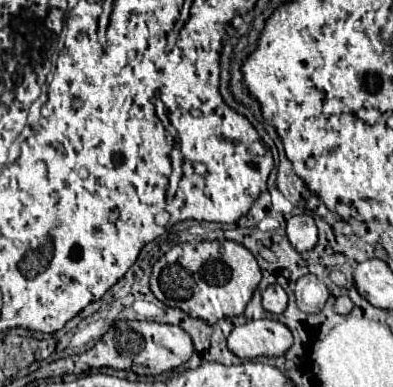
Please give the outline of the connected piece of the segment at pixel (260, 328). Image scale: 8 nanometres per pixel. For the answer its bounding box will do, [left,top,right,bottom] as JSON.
[227,319,293,359]

